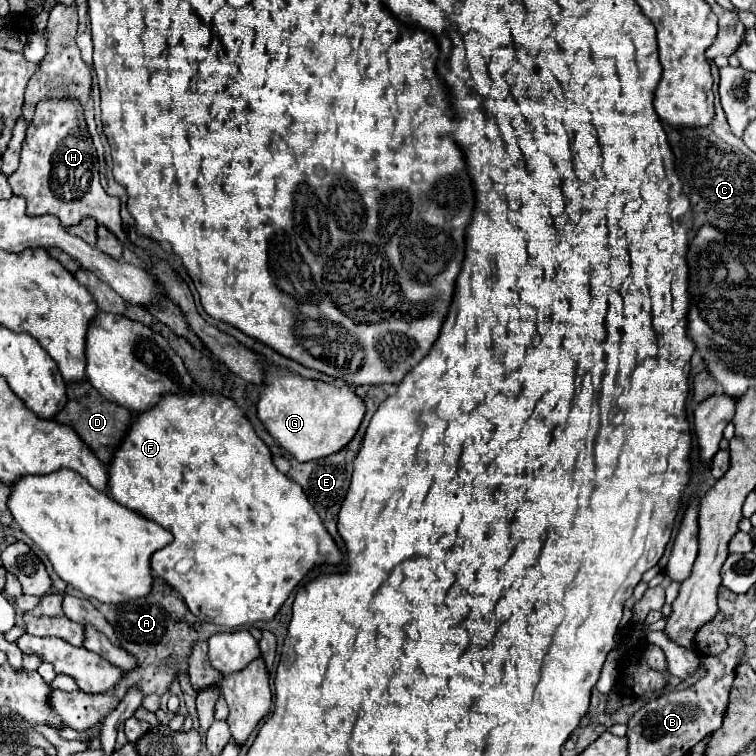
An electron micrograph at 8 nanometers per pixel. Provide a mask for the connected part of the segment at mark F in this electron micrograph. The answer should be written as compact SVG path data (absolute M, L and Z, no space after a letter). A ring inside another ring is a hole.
M182 393L182 397L162 397L162 401L158 401L158 405L152 411L146 411L146 413L138 415L134 419L134 425L130 427L130 433L126 435L126 441L118 447L118 453L114 453L114 461L108 467L108 475L110 475L110 481L108 481L110 483L110 497L114 501L128 507L130 511L140 513L146 519L152 519L160 527L170 529L170 533L174 535L174 541L170 545L166 545L164 549L154 553L152 569L158 573L158 577L166 579L168 585L174 587L182 595L188 609L200 621L208 621L208 623L214 623L214 625L224 625L224 627L230 627L230 629L242 627L242 625L254 625L258 621L270 621L270 619L274 619L274 615L278 613L282 603L288 599L292 589L316 565L324 565L324 563L326 565L338 565L342 561L342 553L340 553L338 545L334 543L330 533L324 529L318 513L310 505L310 501L304 495L302 487L276 469L270 449L254 433L250 421L242 413L242 409L238 409L238 405L234 401L224 399L216 393Z

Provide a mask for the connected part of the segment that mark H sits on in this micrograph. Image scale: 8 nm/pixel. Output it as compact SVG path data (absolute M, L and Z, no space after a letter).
M40 101L36 105L36 115L32 125L26 129L26 139L22 143L22 157L18 169L8 177L12 193L26 199L28 215L54 215L62 221L62 227L78 225L86 217L94 217L100 225L108 227L120 241L126 239L120 219L120 199L108 195L98 179L98 159L90 133L84 123L82 107L76 101Z

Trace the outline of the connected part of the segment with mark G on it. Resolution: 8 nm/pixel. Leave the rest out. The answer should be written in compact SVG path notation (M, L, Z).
M278 367L268 369L266 387L256 407L258 419L268 433L302 463L342 451L354 439L366 413L364 401L348 385L336 387L324 381L304 379Z

